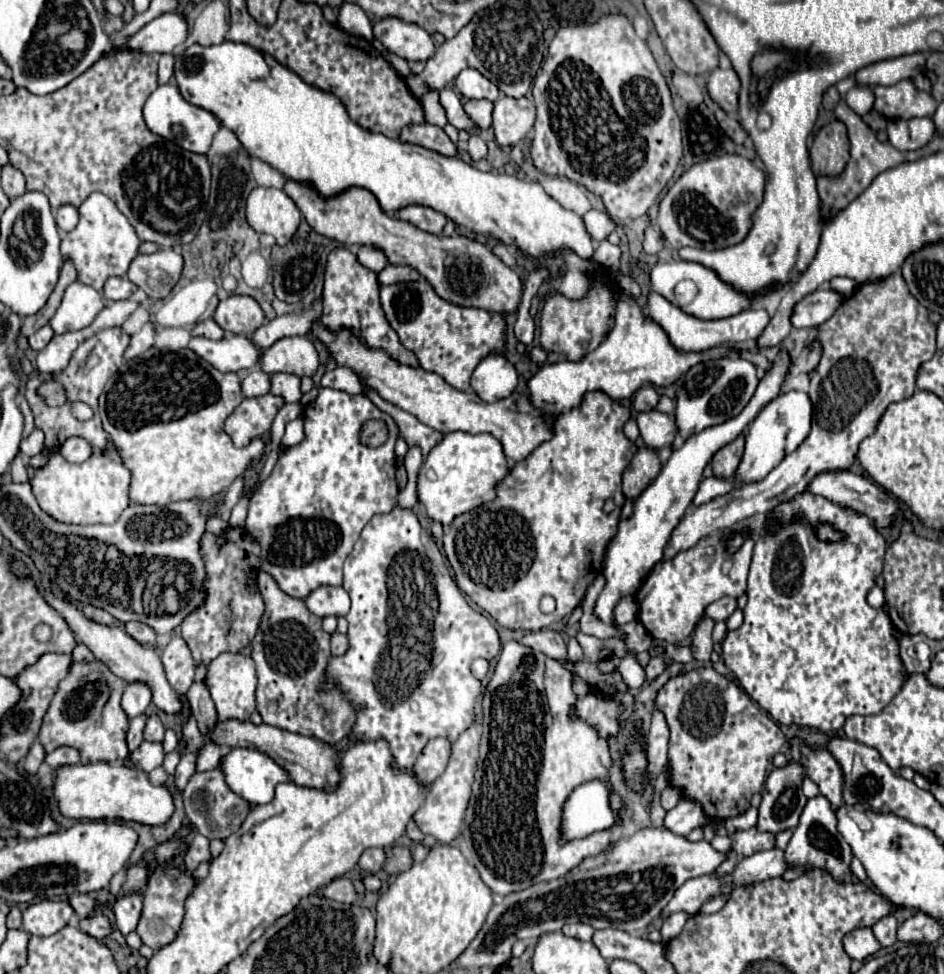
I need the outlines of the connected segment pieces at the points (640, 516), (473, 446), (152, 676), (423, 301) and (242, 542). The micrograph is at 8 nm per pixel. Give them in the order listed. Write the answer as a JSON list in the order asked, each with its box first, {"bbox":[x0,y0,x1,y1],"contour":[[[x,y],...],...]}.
[{"bbox":[594,347,792,625],"contour":[[[782,347],[778,351],[776,359],[770,363],[770,369],[766,371],[766,375],[760,379],[758,389],[756,389],[754,397],[750,399],[750,403],[746,405],[746,409],[742,409],[742,413],[738,417],[724,421],[722,425],[708,427],[708,429],[692,435],[690,439],[686,439],[680,449],[672,451],[668,463],[662,467],[660,475],[650,483],[650,487],[634,501],[632,517],[620,523],[616,537],[610,541],[610,545],[606,549],[606,559],[604,559],[606,587],[604,587],[604,591],[598,597],[596,607],[594,607],[594,613],[598,619],[602,619],[608,625],[614,625],[614,605],[624,595],[636,593],[640,589],[642,581],[646,579],[646,575],[650,573],[650,569],[662,559],[664,547],[670,541],[670,533],[678,525],[678,521],[682,519],[686,507],[692,503],[692,499],[698,491],[698,485],[702,481],[702,471],[710,463],[712,455],[718,449],[722,449],[724,445],[728,445],[730,441],[734,441],[756,415],[758,417],[754,419],[752,425],[759,424],[765,418],[768,410],[774,405],[775,401],[772,399],[782,391],[782,385],[784,385],[784,379],[788,375],[790,365],[792,365],[790,351]]]},{"bbox":[416,433,510,525],"contour":[[[446,433],[426,455],[418,471],[416,495],[430,521],[448,525],[456,515],[492,501],[496,497],[494,487],[502,477],[506,477],[508,469],[510,465],[506,463],[502,445],[496,437],[488,433]]]},{"bbox":[42,591,182,713],"contour":[[[42,591],[46,601],[66,619],[66,623],[70,625],[70,629],[74,631],[76,639],[80,643],[84,643],[92,655],[100,661],[104,661],[108,665],[108,669],[120,677],[122,681],[126,683],[134,683],[134,681],[144,681],[146,685],[150,685],[152,689],[152,703],[162,709],[164,713],[180,713],[182,711],[182,695],[176,693],[176,689],[170,687],[170,683],[166,681],[166,675],[164,675],[164,669],[162,669],[162,661],[158,657],[158,653],[146,645],[140,645],[138,641],[134,641],[124,629],[120,627],[108,627],[108,625],[100,625],[100,623],[94,623],[90,619],[86,619],[82,615],[82,611],[78,611],[70,601],[64,601],[64,599],[58,599],[54,597],[52,593],[48,591]]]},{"bbox":[380,277,506,391],"contour":[[[422,277],[412,283],[380,287],[380,305],[400,343],[418,357],[420,367],[442,375],[448,385],[460,391],[470,389],[470,375],[486,353],[494,353],[494,349],[506,353],[506,321],[502,315],[448,303]]]},{"bbox":[182,529,264,663],"contour":[[[244,529],[226,531],[226,543],[216,545],[214,535],[206,533],[202,539],[202,553],[206,557],[206,601],[182,623],[182,637],[188,643],[192,657],[198,663],[210,663],[224,651],[238,653],[250,645],[258,631],[260,617],[264,613],[264,601],[260,593],[246,591],[246,569],[252,571],[260,567],[260,547],[246,535]]]}]

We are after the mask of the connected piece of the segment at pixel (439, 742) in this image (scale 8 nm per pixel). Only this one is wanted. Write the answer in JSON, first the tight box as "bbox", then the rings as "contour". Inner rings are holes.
{"bbox":[412,739,450,785],"contour":[[[430,739],[422,753],[418,755],[412,773],[422,781],[422,785],[434,783],[446,769],[450,759],[450,741],[448,739]]]}

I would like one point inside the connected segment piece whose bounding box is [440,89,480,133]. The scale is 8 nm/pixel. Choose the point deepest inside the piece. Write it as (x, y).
(448, 100)

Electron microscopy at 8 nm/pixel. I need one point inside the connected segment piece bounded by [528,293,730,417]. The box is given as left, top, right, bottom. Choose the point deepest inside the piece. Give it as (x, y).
(637, 351)

